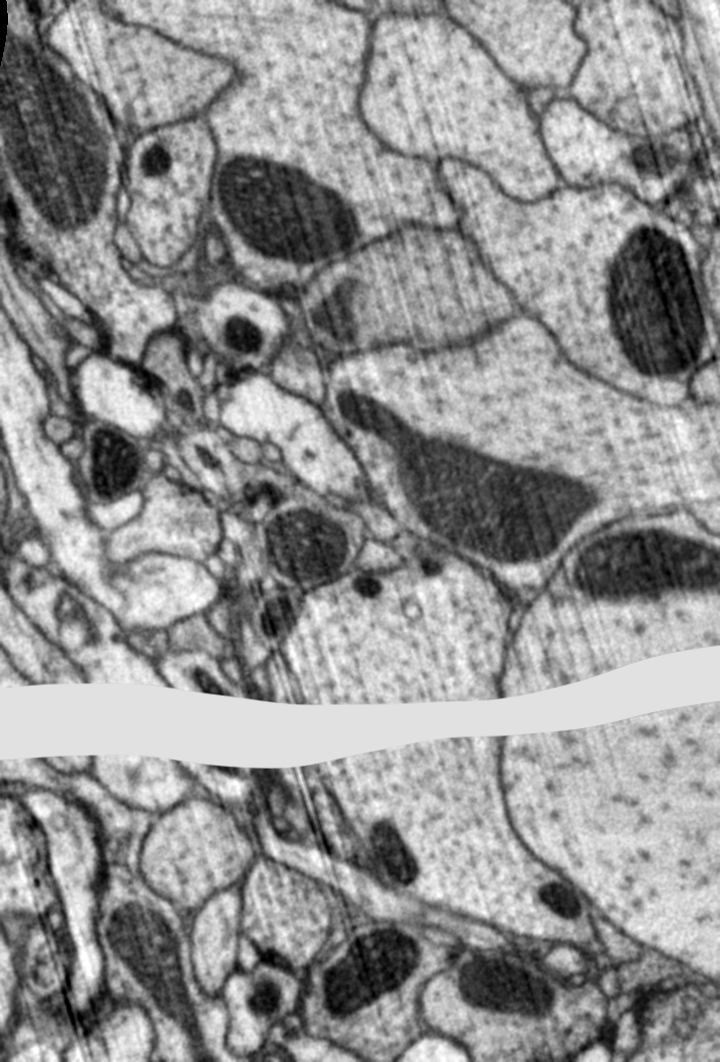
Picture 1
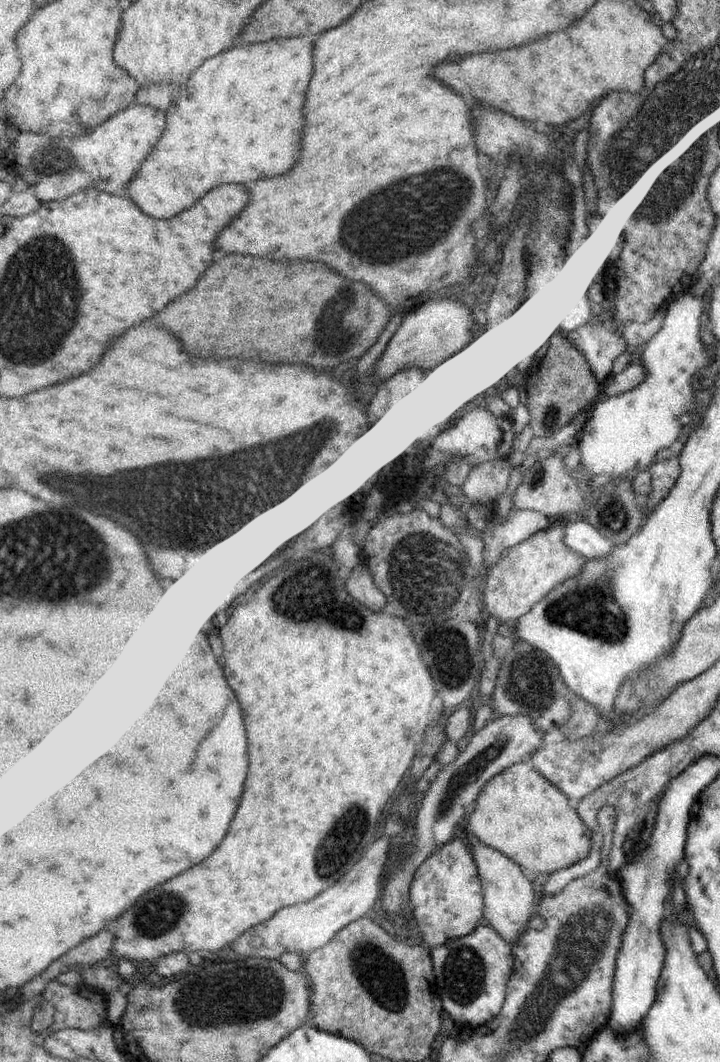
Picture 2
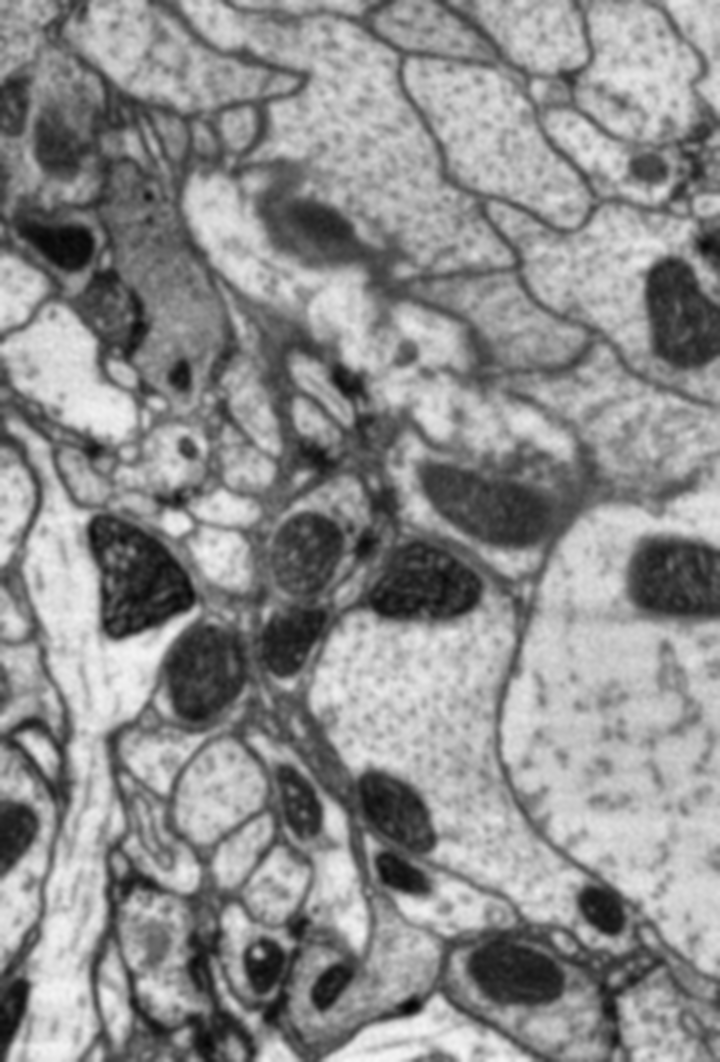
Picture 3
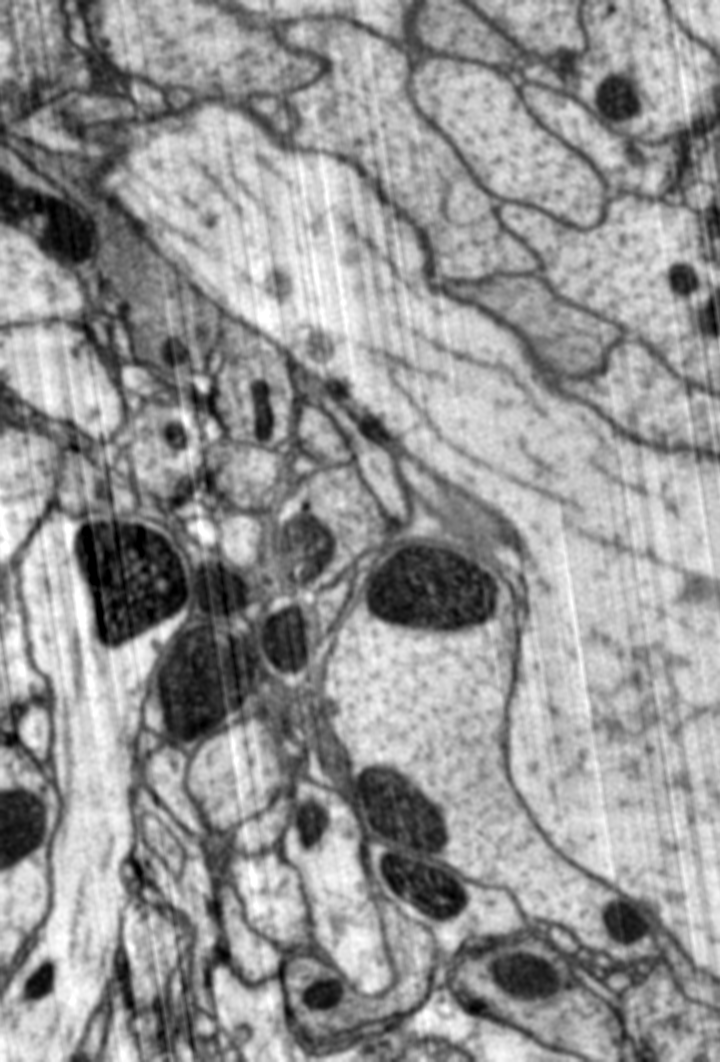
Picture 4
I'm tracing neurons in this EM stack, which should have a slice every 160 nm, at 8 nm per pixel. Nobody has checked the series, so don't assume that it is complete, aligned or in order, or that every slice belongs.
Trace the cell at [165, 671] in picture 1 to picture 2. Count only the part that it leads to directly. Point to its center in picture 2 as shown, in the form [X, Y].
[505, 740]

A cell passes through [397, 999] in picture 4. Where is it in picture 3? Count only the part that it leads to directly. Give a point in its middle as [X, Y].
[326, 995]

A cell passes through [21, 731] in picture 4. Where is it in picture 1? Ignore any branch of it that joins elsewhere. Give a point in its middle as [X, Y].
[75, 861]

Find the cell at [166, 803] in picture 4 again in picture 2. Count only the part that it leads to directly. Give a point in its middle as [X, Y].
[574, 767]

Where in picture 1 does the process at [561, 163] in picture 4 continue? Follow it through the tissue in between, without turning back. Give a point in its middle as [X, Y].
[428, 88]

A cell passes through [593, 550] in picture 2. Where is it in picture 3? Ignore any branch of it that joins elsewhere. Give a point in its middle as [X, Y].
[173, 521]

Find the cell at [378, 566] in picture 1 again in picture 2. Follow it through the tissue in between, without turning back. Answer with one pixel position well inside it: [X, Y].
[360, 587]

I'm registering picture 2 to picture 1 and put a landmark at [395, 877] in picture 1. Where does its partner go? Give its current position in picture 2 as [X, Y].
[342, 875]

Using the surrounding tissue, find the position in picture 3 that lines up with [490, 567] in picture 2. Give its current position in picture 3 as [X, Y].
[244, 551]

